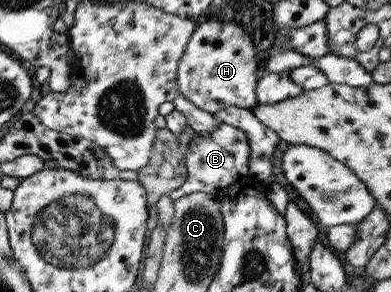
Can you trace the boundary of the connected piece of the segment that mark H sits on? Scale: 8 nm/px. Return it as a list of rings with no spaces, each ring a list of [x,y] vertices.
[[[206,18],[196,25],[176,68],[178,93],[207,113],[235,106],[251,109],[256,103],[255,74],[258,64],[253,58],[253,41],[241,23]]]

